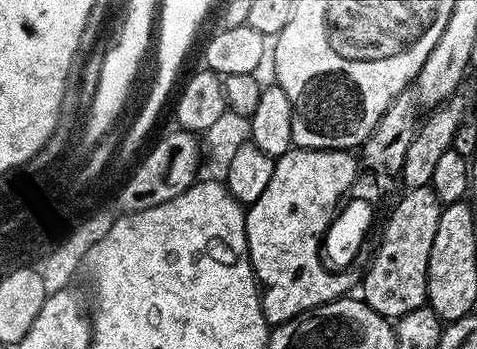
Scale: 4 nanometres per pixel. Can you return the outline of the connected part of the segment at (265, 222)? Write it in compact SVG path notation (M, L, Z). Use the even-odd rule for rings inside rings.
M292 148L275 159L273 177L265 187L265 192L257 196L254 204L246 207L247 247L251 253L251 264L255 267L258 285L261 287L263 315L267 317L268 323L287 322L305 313L306 310L313 309L314 306L334 302L335 299L344 297L350 291L347 290L351 286L349 279L342 278L344 276L342 273L329 271L323 266L320 246L341 203L352 193L351 185L354 184L359 170L361 171L360 163L356 155L349 150Z

